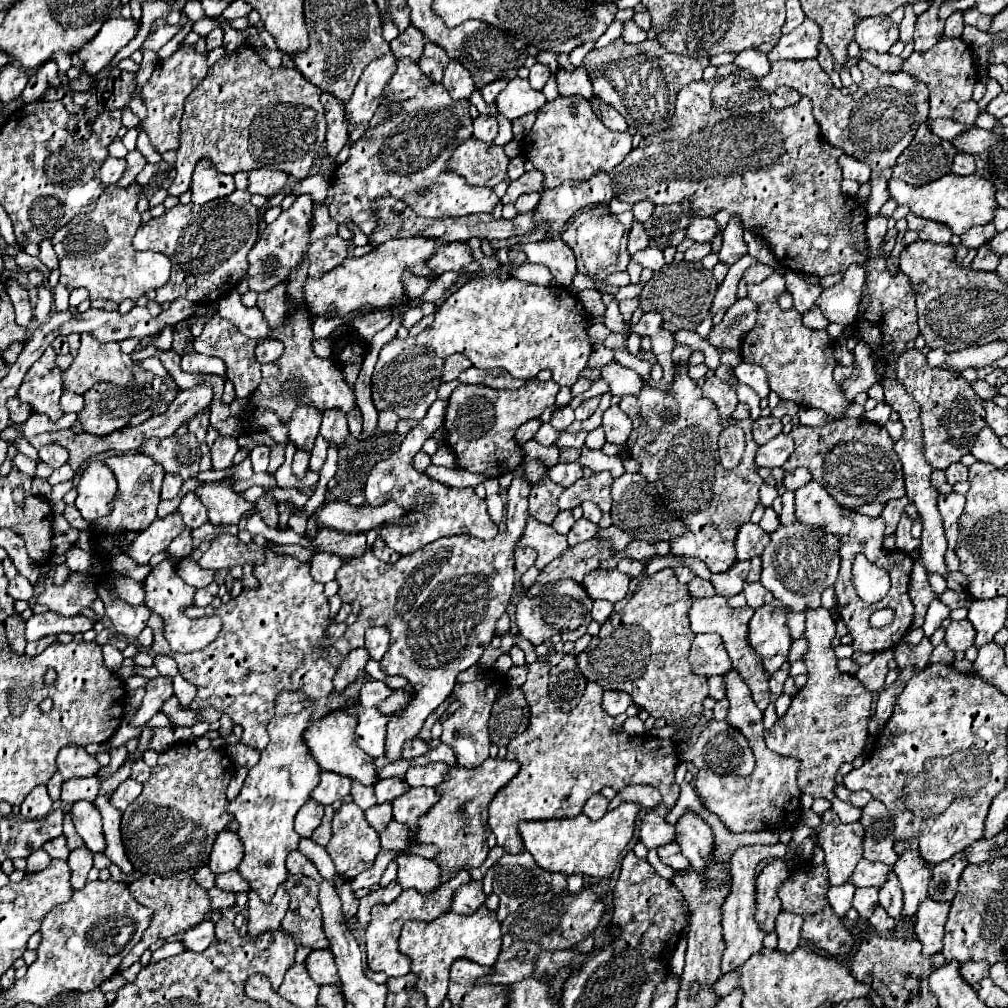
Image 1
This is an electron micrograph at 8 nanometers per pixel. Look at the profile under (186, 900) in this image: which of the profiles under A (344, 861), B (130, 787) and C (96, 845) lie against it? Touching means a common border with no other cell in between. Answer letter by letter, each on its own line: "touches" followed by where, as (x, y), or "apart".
A: apart
B: apart
C: apart

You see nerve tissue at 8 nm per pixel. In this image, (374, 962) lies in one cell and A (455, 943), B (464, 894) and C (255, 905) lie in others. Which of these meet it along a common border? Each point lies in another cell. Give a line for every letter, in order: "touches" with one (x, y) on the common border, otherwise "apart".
A: touches (400, 934)
B: touches (462, 885)
C: apart

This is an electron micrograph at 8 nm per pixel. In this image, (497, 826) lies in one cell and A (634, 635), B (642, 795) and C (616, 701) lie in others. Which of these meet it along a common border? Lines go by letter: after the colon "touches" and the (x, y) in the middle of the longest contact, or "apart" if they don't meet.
A: touches (597, 684)
B: touches (644, 784)
C: touches (603, 707)

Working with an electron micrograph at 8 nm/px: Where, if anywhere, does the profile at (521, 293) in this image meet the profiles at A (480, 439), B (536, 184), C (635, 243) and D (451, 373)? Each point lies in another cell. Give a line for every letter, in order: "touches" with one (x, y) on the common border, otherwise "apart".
A: touches (555, 382)
B: apart
C: apart
D: touches (450, 355)

